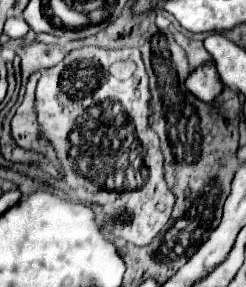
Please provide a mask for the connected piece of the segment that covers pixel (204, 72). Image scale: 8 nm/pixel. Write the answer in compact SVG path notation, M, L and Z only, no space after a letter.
M206 61L200 67L192 69L186 77L186 89L202 103L214 103L214 99L224 91L224 83L218 75L216 63Z

